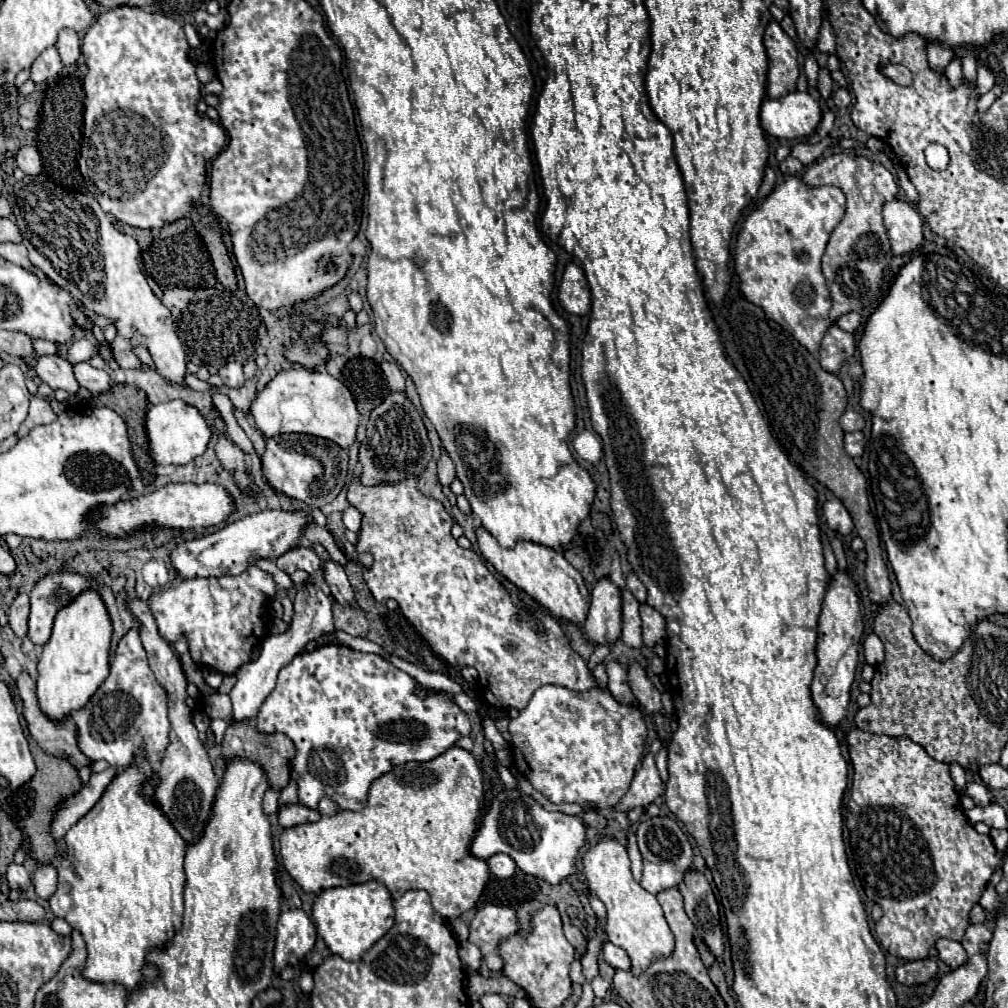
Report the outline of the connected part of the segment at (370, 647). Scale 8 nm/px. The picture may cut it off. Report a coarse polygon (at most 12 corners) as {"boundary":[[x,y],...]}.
{"boundary":[[343,631],[335,639],[355,651],[385,655],[379,645],[369,639],[351,637]]}

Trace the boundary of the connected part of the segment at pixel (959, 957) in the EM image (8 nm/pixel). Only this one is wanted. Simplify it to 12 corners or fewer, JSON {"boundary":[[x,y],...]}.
{"boundary":[[959,941],[935,943],[941,961],[949,967],[965,965],[967,953]]}

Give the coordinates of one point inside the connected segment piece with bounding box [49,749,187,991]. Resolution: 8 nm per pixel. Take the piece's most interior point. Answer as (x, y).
(121, 884)

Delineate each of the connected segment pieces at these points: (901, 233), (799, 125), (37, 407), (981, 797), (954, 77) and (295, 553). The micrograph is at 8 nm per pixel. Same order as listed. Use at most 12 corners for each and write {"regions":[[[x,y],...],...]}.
{"regions":[[[887,201],[883,221],[895,255],[923,245],[923,219],[907,201]],[[809,93],[765,99],[761,125],[777,139],[815,133],[823,109]],[[31,397],[29,415],[19,429],[25,437],[37,425],[53,423],[49,401]],[[971,781],[959,795],[969,795],[975,805],[991,803],[991,791],[983,783]],[[953,57],[945,69],[949,83],[961,83],[961,61]],[[303,543],[275,559],[285,573],[303,569],[315,573],[321,567],[313,547]]]}

